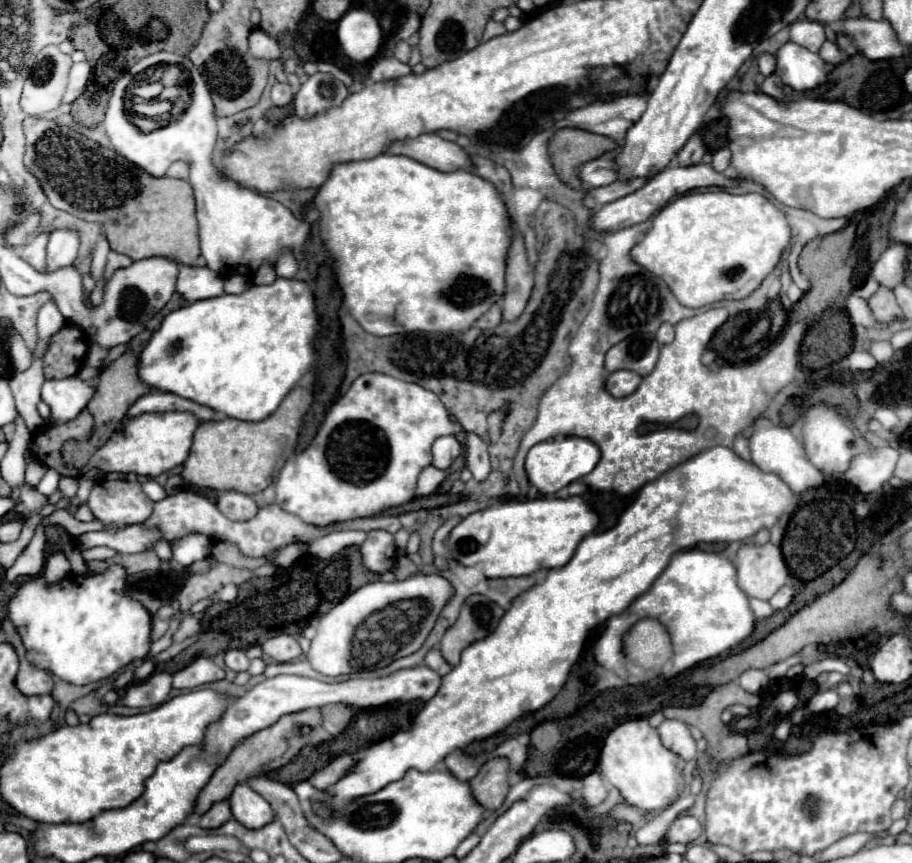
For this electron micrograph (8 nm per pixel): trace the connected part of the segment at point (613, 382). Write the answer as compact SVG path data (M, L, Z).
M622 369L622 371L614 371L614 373L608 375L606 389L614 397L626 397L626 395L630 395L638 387L640 381L642 381L642 377L638 373Z

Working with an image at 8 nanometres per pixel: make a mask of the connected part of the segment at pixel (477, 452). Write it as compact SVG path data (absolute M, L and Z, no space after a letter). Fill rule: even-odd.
M472 433L466 437L466 467L474 475L474 481L484 481L490 475L490 455L486 443Z

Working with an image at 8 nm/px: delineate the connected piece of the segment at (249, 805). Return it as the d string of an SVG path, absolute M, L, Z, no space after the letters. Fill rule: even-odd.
M238 783L230 795L232 815L244 827L264 827L274 819L274 811L262 795L258 795L248 783Z

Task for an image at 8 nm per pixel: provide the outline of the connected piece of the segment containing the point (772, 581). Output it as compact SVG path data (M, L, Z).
M746 543L734 559L738 571L738 587L756 599L770 599L786 581L788 569L778 547Z

